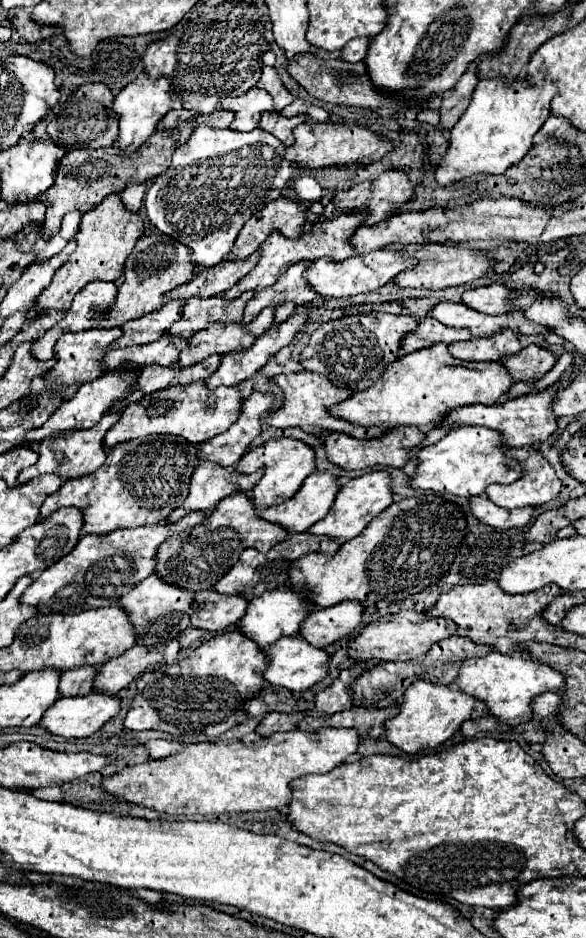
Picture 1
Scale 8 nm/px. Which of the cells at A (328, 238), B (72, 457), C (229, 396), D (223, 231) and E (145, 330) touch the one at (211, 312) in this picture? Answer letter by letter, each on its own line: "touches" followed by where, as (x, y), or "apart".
A: touches (237, 297)
B: apart
C: apart
D: apart
E: touches (179, 317)

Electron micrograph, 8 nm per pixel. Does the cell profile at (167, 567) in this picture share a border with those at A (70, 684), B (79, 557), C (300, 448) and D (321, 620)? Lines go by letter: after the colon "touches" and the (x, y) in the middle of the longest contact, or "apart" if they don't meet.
A: apart
B: touches (174, 535)
C: touches (253, 505)
D: apart

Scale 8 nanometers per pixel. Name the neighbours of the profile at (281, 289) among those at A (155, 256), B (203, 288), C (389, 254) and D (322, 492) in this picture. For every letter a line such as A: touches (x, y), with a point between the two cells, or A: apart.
A: apart
B: apart
C: touches (307, 281)
D: apart

